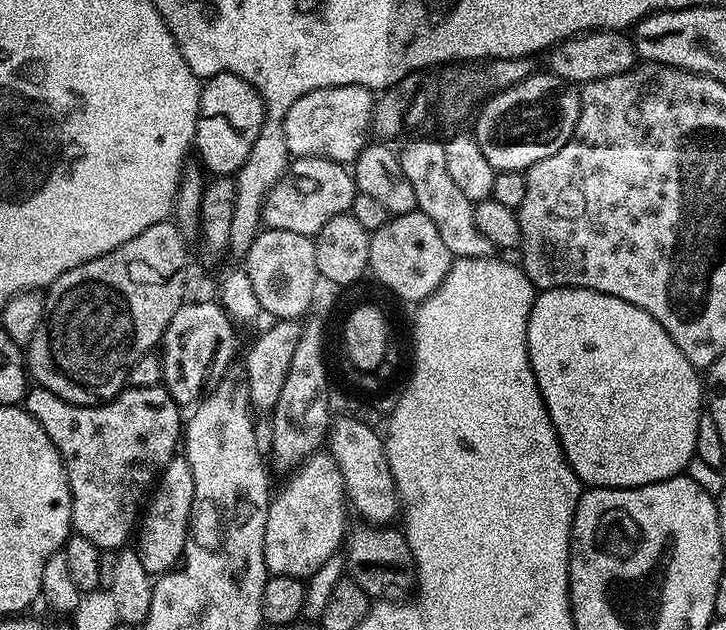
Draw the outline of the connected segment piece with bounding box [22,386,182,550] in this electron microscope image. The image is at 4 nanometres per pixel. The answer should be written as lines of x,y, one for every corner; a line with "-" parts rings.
32,386
22,401
22,407
39,422
42,430
46,430
50,442
54,442
54,446
60,451
70,482
72,527
75,535
90,538
90,542
94,542
94,546
102,550
123,549
127,545
124,543
128,539
131,541
137,531
142,505
155,485
157,476
173,456
177,455
178,445
182,440
181,405
170,398
163,386
128,386
106,404
71,404
58,398
58,394
50,394
50,390

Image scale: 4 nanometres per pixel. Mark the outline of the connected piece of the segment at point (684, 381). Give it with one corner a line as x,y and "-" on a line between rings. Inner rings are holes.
550,288
541,291
532,301
528,319
528,357
540,396
544,399
548,421
554,426
556,437
560,439
560,445
564,451
564,457
567,458
574,474
580,479
581,485
588,488
641,488
647,484
679,476
687,469
684,467
688,463
693,463
698,438
698,422
706,404
702,376
698,369
688,361
686,354
682,354
678,346
674,346
670,334
654,317
646,314
646,310
630,302
622,302
622,298
614,298
610,294
602,294
585,288

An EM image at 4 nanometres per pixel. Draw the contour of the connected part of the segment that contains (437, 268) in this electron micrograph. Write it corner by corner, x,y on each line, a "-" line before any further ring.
418,210
391,217
370,235
368,266
371,275
376,275
377,282
400,300
419,302
427,298
448,277
453,263
454,257
446,250
434,222

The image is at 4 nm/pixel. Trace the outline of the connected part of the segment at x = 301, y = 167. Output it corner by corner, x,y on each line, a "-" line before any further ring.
301,156
289,163
288,171
285,172
284,177
272,187
264,203
263,223
269,228
290,230
293,234
314,238
322,230
322,226
326,226
326,222
330,222
330,218
343,212
351,213
356,193
356,181
353,180
351,171
345,165
326,158

